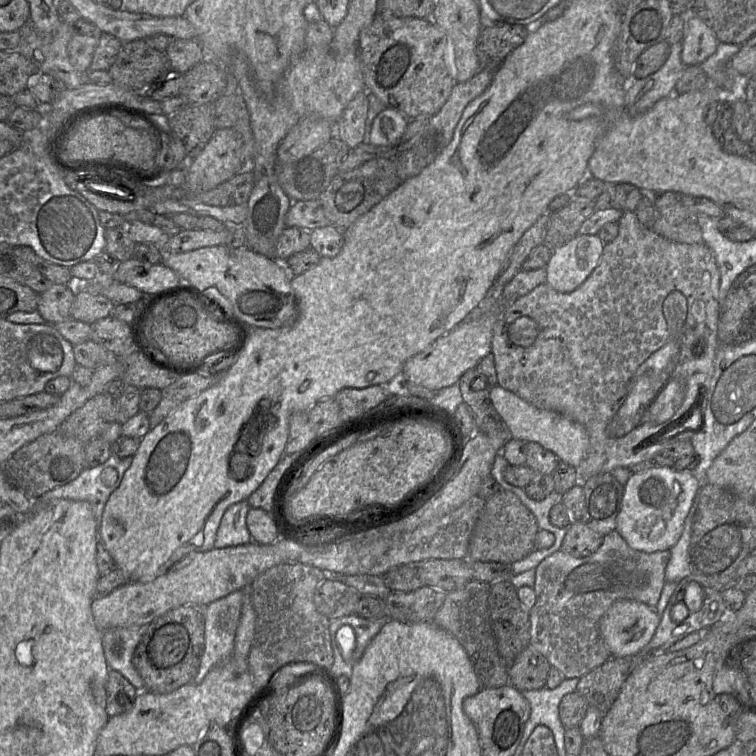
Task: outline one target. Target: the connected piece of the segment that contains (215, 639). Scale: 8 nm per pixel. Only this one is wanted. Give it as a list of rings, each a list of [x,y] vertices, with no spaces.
[[[244,591],[233,592],[204,608],[205,648],[193,683],[199,684],[208,672],[233,653]]]

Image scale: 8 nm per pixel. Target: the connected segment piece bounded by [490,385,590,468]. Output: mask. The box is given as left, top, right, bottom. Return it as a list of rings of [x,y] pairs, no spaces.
[[[499,385],[490,388],[490,398],[510,438],[539,443],[545,449],[552,451],[560,461],[575,468],[586,457],[590,440],[586,429],[581,424],[557,412],[539,409]]]

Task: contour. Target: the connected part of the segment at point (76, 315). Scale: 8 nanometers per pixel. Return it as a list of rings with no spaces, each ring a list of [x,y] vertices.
[[[77,290],[71,306],[71,318],[92,324],[111,314],[114,303],[102,294],[91,294]]]

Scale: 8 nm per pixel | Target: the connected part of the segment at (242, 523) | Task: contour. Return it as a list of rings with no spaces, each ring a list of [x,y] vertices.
[[[247,500],[231,505],[221,519],[213,549],[224,549],[253,542],[246,517],[251,507]]]

